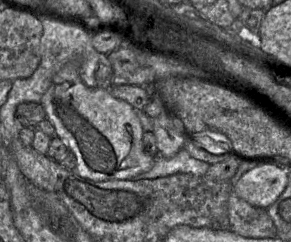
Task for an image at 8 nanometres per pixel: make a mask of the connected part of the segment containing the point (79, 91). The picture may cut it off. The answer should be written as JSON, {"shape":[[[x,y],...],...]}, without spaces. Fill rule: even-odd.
{"shape":[[[68,62],[55,74],[40,104],[45,110],[46,118],[55,128],[55,136],[59,137],[75,155],[75,171],[79,176],[94,181],[129,180],[152,168],[155,157],[143,149],[144,131],[135,109],[127,102],[115,98],[110,89],[87,87],[80,78],[78,62]]]}

